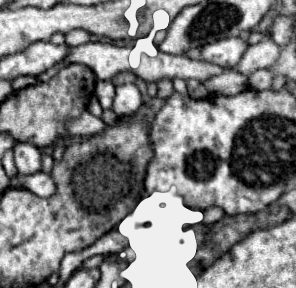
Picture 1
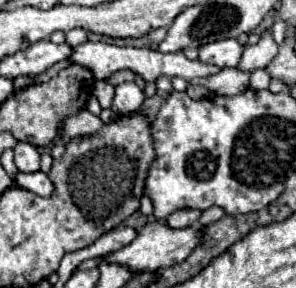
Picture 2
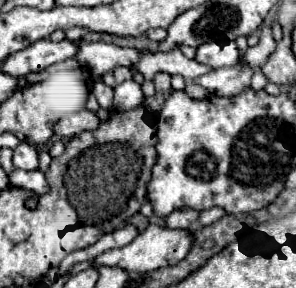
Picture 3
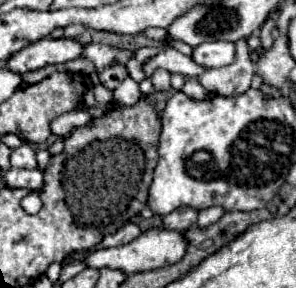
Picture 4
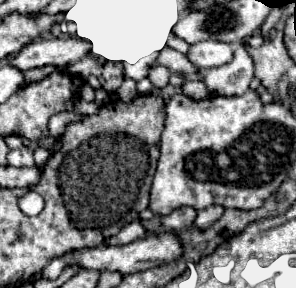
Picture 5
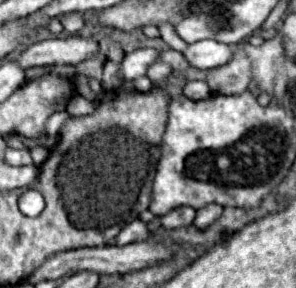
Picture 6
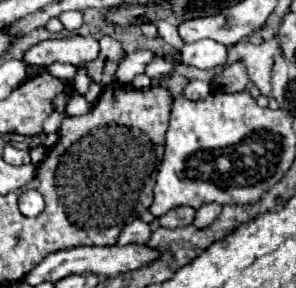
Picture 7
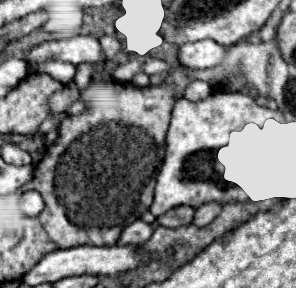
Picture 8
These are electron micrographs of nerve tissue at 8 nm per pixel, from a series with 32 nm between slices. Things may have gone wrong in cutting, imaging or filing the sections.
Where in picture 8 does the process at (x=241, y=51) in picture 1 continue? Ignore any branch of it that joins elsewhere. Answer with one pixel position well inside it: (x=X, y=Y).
(x=195, y=56)

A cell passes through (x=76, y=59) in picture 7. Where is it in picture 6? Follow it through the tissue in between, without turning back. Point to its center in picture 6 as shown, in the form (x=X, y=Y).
(x=61, y=51)

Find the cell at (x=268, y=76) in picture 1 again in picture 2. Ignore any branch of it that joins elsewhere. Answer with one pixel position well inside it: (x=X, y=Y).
(x=261, y=80)

